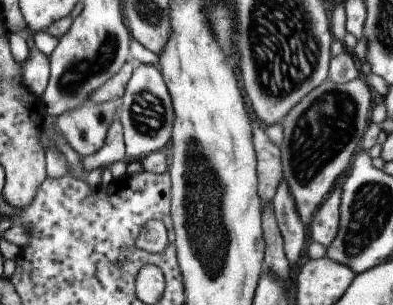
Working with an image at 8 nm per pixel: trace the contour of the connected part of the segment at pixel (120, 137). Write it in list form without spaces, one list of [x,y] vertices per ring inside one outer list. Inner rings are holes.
[[[118,113],[116,121],[112,123],[112,129],[110,129],[110,135],[108,135],[108,143],[102,151],[98,151],[96,155],[84,159],[84,165],[86,165],[86,171],[94,171],[98,167],[104,167],[108,163],[114,163],[114,161],[126,161],[128,163],[128,145],[126,145],[126,129],[124,129],[124,123],[122,123],[122,117]]]

